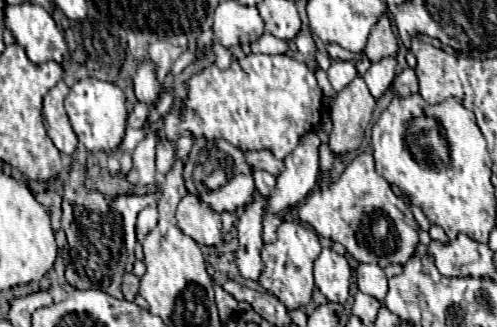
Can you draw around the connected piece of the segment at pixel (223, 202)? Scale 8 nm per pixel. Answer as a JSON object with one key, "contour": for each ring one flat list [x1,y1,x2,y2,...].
{"contour":[[230,145,230,155,238,155,238,161,234,163,234,177,220,189,216,191,198,191,198,187,192,181,192,165,188,163,184,167,184,179,186,179,186,189,192,195,198,195,202,201,206,201,214,211,236,211,246,207,254,199,254,177,252,177,252,167,246,163,244,153]]}

